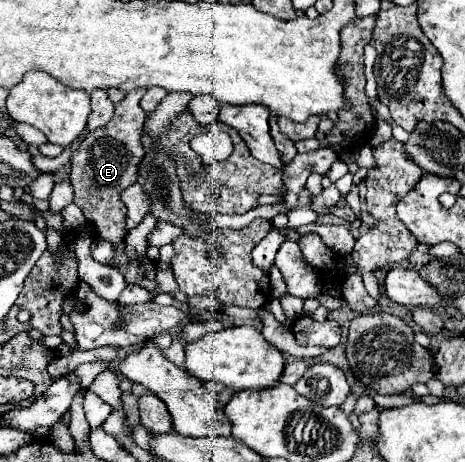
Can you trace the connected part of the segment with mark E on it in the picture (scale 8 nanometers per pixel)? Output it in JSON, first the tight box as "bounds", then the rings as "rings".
{"bounds":[70,88,156,290],"rings":[[[136,88],[130,94],[126,94],[118,104],[112,120],[102,126],[100,130],[88,132],[76,156],[72,158],[72,172],[70,182],[74,186],[74,204],[82,208],[88,222],[92,222],[98,228],[98,234],[106,240],[110,240],[116,246],[116,264],[120,272],[126,276],[126,282],[140,284],[146,290],[154,290],[154,274],[156,274],[156,262],[142,258],[138,262],[128,262],[124,256],[124,220],[126,220],[126,206],[120,200],[122,190],[136,184],[136,170],[140,160],[144,158],[146,150],[142,146],[142,126],[146,120],[146,112],[140,106],[140,100],[144,96],[146,88]]]}

